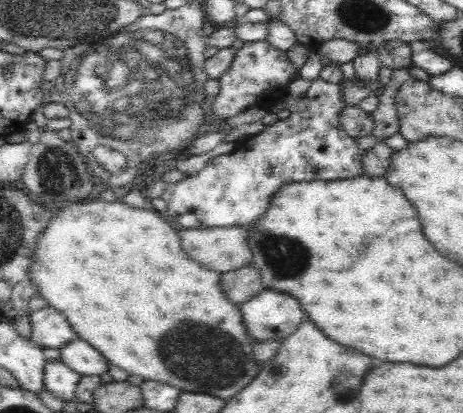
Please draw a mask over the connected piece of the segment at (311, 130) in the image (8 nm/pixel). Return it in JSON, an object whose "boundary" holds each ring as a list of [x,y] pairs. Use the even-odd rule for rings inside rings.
{"boundary":[[[319,78],[308,80],[308,79],[295,79],[293,82],[290,82],[290,85],[285,91],[285,102],[287,102],[287,108],[291,111],[291,114],[286,119],[281,119],[274,122],[271,125],[264,127],[262,131],[256,135],[249,136],[249,140],[245,140],[236,143],[236,147],[229,154],[223,154],[223,156],[217,156],[213,160],[206,162],[205,167],[196,174],[184,176],[183,180],[175,182],[175,184],[169,184],[165,190],[160,195],[161,199],[165,202],[167,211],[164,217],[177,228],[181,229],[202,229],[202,228],[223,228],[223,227],[237,227],[244,226],[254,222],[257,218],[260,218],[269,207],[271,196],[275,190],[281,188],[285,184],[290,184],[293,182],[312,182],[314,179],[321,181],[335,181],[335,180],[345,180],[345,178],[351,178],[353,176],[359,176],[362,174],[361,169],[361,152],[357,148],[355,140],[349,136],[341,125],[339,125],[339,114],[341,110],[345,108],[345,103],[341,101],[341,91],[339,91],[339,83],[330,83],[325,82]]]}

